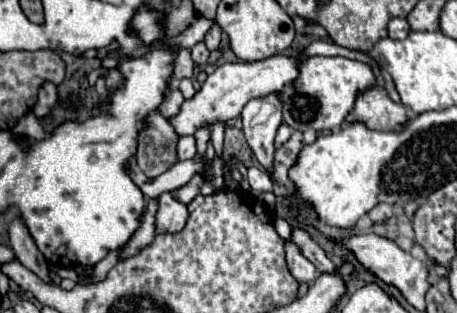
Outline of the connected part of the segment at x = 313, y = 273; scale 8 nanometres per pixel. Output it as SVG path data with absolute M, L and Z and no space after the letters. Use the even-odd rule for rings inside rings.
M285 240L285 252L287 252L287 266L291 270L291 274L299 280L299 282L313 282L317 278L317 268L301 254L301 250L297 250L297 246L293 246L293 240Z

